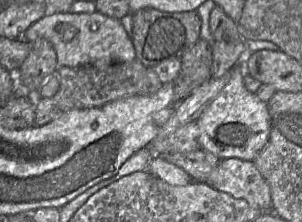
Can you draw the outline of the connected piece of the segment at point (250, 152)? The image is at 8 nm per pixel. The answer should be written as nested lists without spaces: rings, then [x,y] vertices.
[[[245,58],[234,66],[228,83],[196,121],[200,130],[200,149],[212,153],[220,160],[239,158],[253,161],[269,138],[270,116],[267,103],[246,89],[244,74]]]

